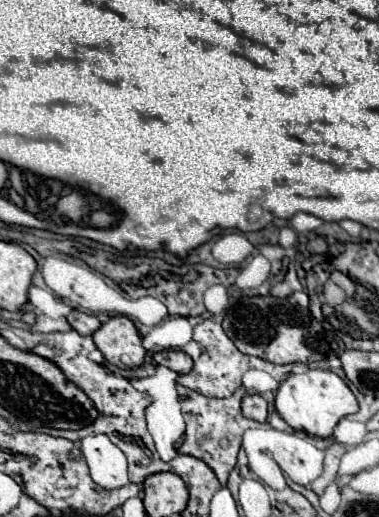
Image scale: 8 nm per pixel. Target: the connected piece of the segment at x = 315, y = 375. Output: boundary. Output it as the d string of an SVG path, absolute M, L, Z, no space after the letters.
M307 370L303 374L291 374L277 390L275 408L279 416L293 428L303 430L307 434L329 438L333 434L333 428L337 422L349 414L355 414L359 410L359 404L349 390L349 386L329 370Z

